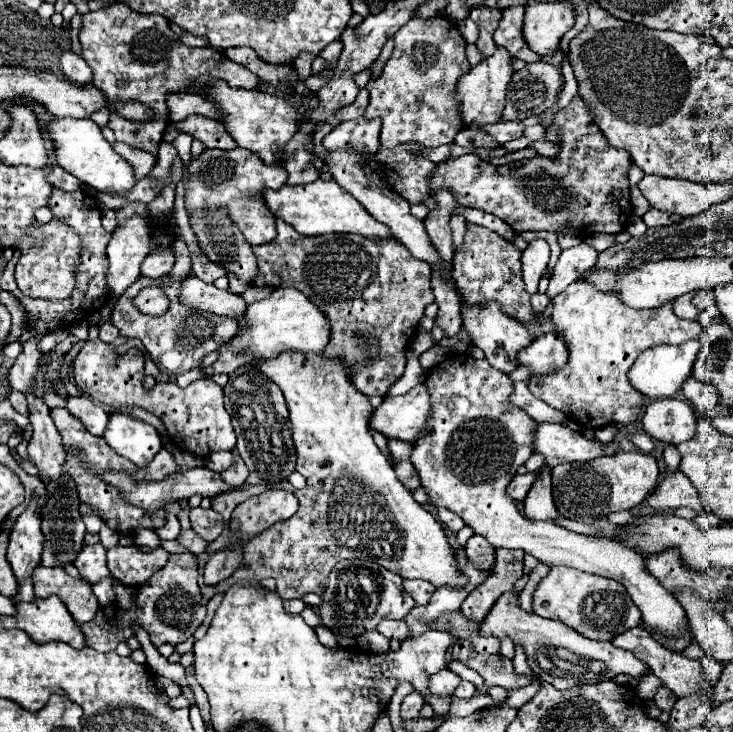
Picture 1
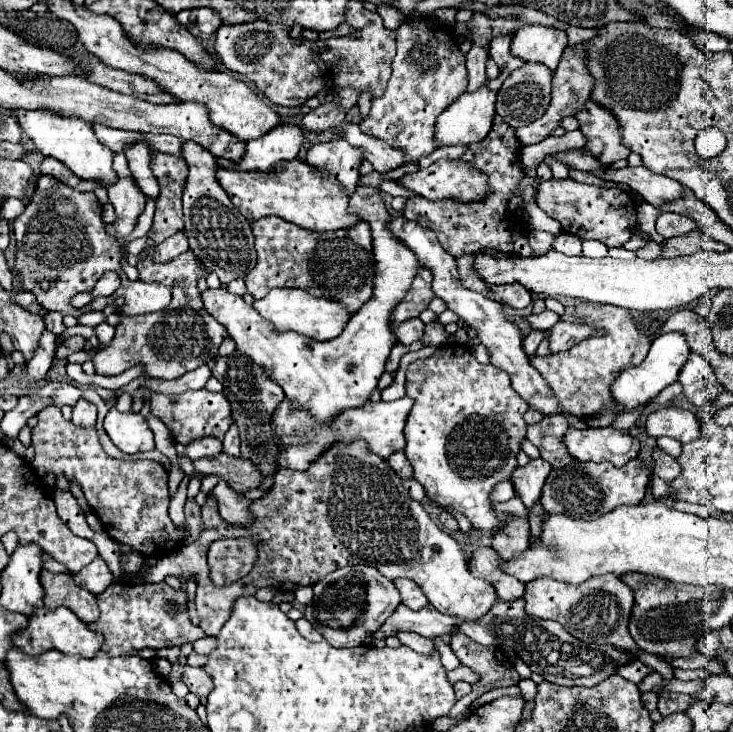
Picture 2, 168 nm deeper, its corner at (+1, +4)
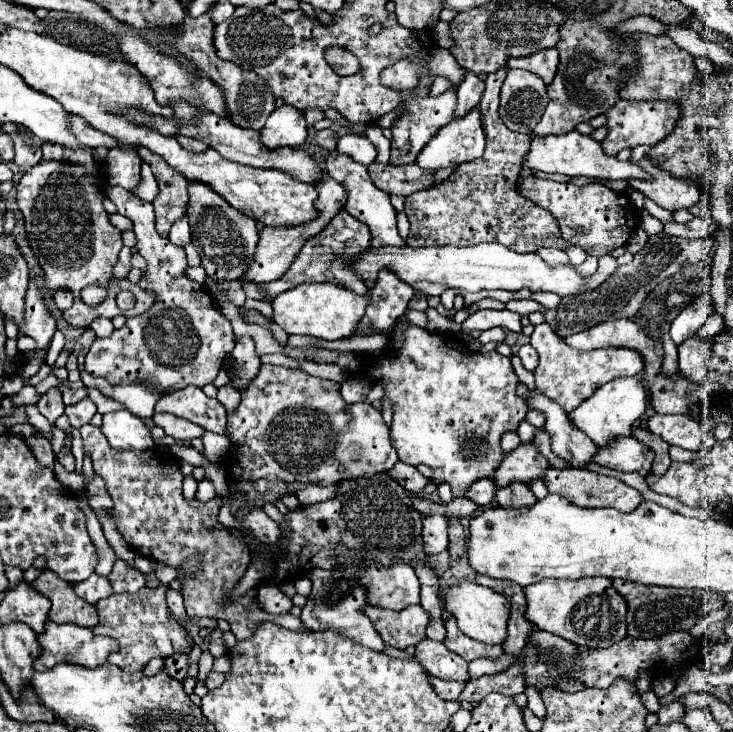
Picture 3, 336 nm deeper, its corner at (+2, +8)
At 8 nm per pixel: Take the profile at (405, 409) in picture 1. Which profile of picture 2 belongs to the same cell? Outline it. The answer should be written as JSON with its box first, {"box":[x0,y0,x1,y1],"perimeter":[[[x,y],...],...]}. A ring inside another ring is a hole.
{"box":[272,396,412,470],"perimeter":[[[408,396],[394,400],[394,402],[366,402],[358,408],[342,410],[334,420],[330,422],[316,422],[304,408],[292,404],[292,400],[284,398],[280,406],[272,414],[272,432],[276,438],[276,444],[280,444],[280,452],[276,456],[276,468],[292,468],[292,470],[306,470],[312,462],[316,462],[316,456],[320,458],[322,452],[330,450],[336,444],[348,444],[354,440],[364,440],[368,450],[376,456],[388,460],[392,454],[404,450],[404,424],[406,416],[412,408],[412,400]]]}

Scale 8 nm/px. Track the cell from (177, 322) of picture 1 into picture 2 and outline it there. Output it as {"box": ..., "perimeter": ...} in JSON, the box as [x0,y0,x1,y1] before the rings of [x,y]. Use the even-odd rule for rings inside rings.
{"box":[92,244,228,380],"perimeter":[[[148,244],[148,254],[138,262],[138,280],[142,282],[162,282],[172,290],[172,302],[166,310],[144,314],[144,316],[122,316],[122,322],[116,326],[114,340],[98,350],[92,356],[92,364],[96,374],[100,376],[116,376],[124,370],[142,364],[144,376],[174,380],[184,376],[190,370],[196,370],[202,364],[208,364],[216,358],[218,346],[224,338],[228,338],[228,330],[210,316],[202,304],[202,296],[197,286],[197,276],[200,272],[200,260],[188,250],[182,256],[158,264],[154,262],[156,244]]]}

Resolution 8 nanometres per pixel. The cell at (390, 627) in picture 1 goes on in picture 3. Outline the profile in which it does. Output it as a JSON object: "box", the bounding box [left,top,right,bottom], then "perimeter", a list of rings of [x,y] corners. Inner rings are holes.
{"box":[415,638,469,680],"perimeter":[[[423,638],[415,648],[415,658],[431,676],[443,680],[469,680],[467,662],[461,660],[461,656],[457,656],[455,652],[451,652],[443,642]]]}

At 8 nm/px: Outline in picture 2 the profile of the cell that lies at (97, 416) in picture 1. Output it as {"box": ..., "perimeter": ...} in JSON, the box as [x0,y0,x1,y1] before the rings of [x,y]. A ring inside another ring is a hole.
{"box":[72,398,98,428],"perimeter":[[[82,398],[82,400],[74,406],[72,422],[74,422],[76,426],[84,426],[84,428],[88,428],[88,426],[96,426],[96,416],[98,416],[96,406],[94,406],[92,402],[88,402],[88,400]]]}

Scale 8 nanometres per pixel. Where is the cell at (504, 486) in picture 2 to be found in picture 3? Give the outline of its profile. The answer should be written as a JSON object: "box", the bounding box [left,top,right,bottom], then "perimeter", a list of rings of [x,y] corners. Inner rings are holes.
{"box":[467,478,497,506],"perimeter":[[[487,478],[487,480],[477,480],[477,482],[469,488],[467,498],[473,500],[473,502],[477,502],[479,506],[489,506],[489,504],[493,502],[493,498],[495,498],[495,492],[497,492],[497,484],[495,484],[491,478]]]}

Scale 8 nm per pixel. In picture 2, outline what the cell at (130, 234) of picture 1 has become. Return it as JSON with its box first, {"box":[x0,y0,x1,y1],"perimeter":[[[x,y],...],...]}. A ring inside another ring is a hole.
{"box":[108,152,146,248],"perimeter":[[[124,152],[114,154],[114,164],[112,164],[118,180],[114,184],[108,184],[108,196],[110,196],[110,204],[114,206],[116,214],[118,214],[118,222],[114,224],[120,238],[118,242],[122,244],[122,248],[126,248],[126,236],[134,230],[138,216],[144,212],[144,204],[146,204],[146,196],[140,192],[140,188],[136,186],[130,168],[128,168],[128,160],[124,156]]]}

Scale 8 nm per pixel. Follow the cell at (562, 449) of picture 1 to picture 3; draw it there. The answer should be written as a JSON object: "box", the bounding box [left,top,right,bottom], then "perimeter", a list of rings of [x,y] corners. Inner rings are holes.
{"box":[593,436,655,476],"perimeter":[[[617,436],[615,440],[609,440],[607,446],[597,448],[597,454],[593,456],[593,460],[601,466],[619,472],[635,470],[641,476],[647,476],[651,472],[653,458],[655,454],[633,436],[621,436],[621,438]]]}

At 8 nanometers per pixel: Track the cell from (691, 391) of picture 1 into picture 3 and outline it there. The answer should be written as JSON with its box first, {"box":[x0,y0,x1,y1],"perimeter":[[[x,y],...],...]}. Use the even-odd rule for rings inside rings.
{"box":[679,336,711,384],"perimeter":[[[697,336],[689,338],[679,346],[679,372],[695,384],[707,384],[707,362],[711,358],[711,342],[699,340]]]}

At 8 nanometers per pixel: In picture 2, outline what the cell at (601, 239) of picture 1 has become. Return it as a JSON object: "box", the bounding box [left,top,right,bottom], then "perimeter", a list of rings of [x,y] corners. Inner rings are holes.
{"box":[582,242,608,258],"perimeter":[[[584,242],[582,244],[582,254],[588,256],[588,258],[604,258],[608,254],[608,248],[606,246],[600,246],[600,242]]]}

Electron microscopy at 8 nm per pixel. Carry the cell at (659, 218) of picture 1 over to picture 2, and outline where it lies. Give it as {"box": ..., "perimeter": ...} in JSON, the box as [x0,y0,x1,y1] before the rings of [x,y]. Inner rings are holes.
{"box":[656,212,698,238],"perimeter":[[[670,212],[660,214],[660,218],[656,220],[656,232],[662,238],[672,238],[672,236],[688,234],[688,232],[692,232],[696,228],[698,228],[698,224],[694,220],[684,218],[680,214],[670,214]]]}

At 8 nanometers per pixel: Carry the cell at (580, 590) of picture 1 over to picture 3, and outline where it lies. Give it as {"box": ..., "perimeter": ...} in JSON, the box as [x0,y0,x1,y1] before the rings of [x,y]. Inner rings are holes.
{"box":[525,578,627,648],"perimeter":[[[583,578],[583,580],[541,580],[525,588],[527,610],[525,618],[541,630],[559,634],[579,646],[609,648],[627,636],[625,612],[627,604],[615,592],[611,578]]]}

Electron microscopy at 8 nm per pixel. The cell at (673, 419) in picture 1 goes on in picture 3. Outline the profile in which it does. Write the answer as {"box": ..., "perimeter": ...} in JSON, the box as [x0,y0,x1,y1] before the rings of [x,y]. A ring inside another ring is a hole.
{"box":[647,414,703,452],"perimeter":[[[655,414],[647,420],[647,428],[667,444],[675,444],[691,452],[699,452],[703,444],[703,426],[689,414]]]}

